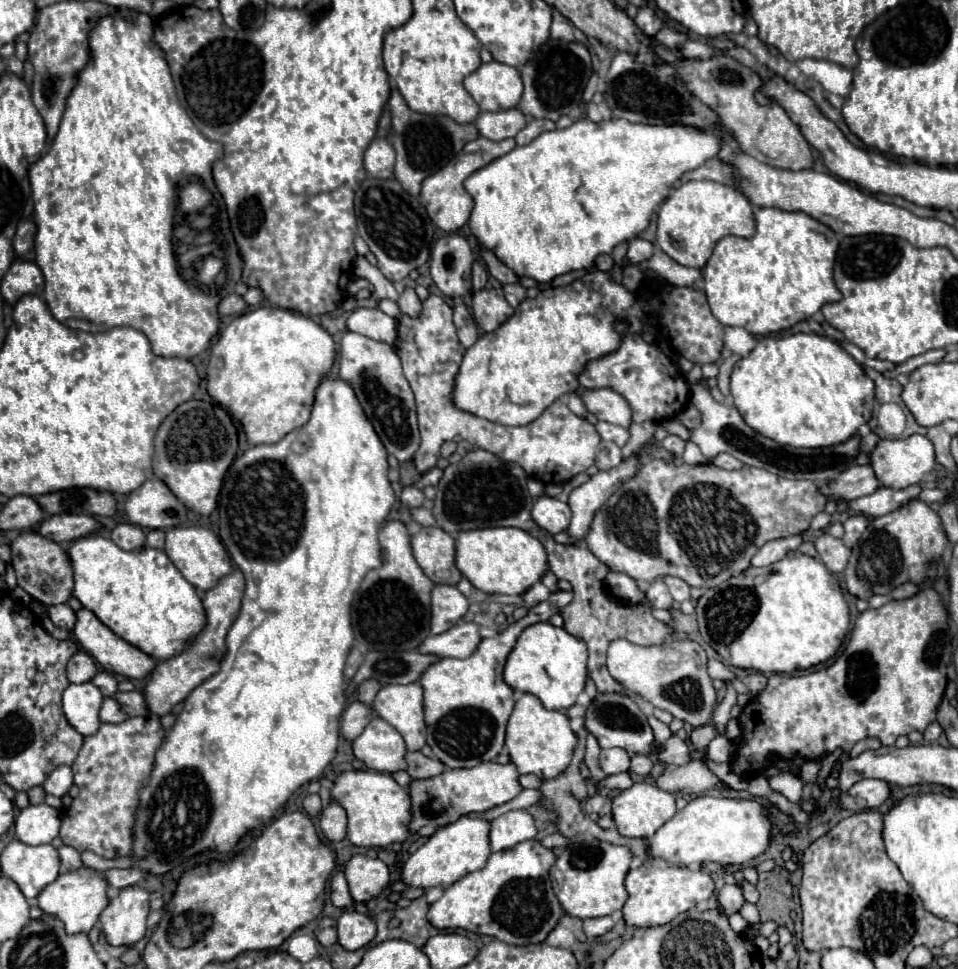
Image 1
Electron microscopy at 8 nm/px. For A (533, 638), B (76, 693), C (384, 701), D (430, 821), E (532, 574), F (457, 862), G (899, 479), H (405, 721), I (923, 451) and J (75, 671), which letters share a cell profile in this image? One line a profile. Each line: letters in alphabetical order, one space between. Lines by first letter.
A
B
C H
D
E
F
G I
J

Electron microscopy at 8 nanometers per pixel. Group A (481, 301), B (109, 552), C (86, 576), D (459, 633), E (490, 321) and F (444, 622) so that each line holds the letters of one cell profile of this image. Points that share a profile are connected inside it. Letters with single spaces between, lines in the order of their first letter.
A E
B C
D
F

